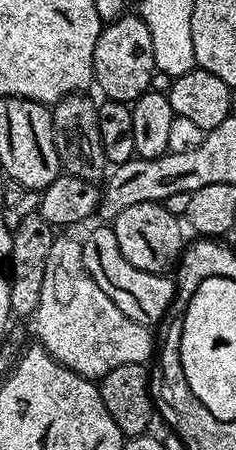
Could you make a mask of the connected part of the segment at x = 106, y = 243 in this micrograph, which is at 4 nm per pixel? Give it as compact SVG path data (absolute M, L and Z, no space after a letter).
M101 225L105 226L95 227L81 242L83 264L87 272L91 272L95 284L99 284L99 288L103 288L103 292L107 292L111 300L115 300L115 308L119 308L123 316L131 316L131 320L148 327L152 327L153 322L160 323L170 313L170 307L175 302L174 279L135 268L135 264L131 264L131 260L127 260L127 256L119 252L119 240L115 240L112 225Z

